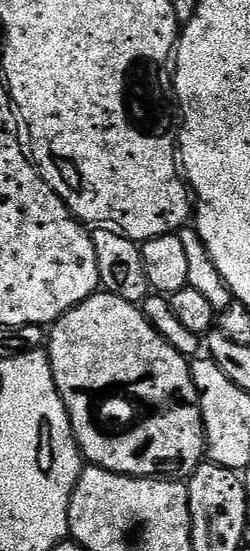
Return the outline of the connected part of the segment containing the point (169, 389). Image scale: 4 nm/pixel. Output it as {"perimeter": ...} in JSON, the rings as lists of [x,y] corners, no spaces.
{"perimeter":[[[98,293],[87,297],[87,301],[75,305],[63,318],[52,324],[47,335],[47,354],[55,377],[55,385],[59,389],[61,400],[73,426],[73,436],[77,439],[77,447],[92,466],[102,467],[117,475],[132,475],[135,479],[168,477],[174,481],[188,480],[189,476],[195,473],[195,469],[201,466],[206,458],[205,426],[201,416],[201,404],[197,401],[190,360],[180,355],[175,349],[171,349],[171,345],[167,345],[165,338],[149,324],[144,310],[138,304],[108,293]]]}

